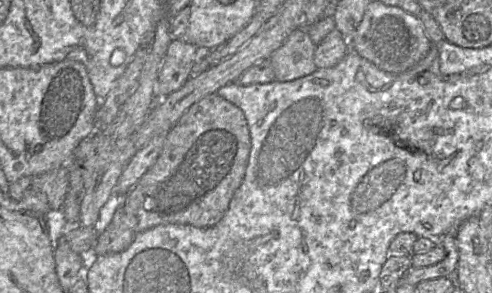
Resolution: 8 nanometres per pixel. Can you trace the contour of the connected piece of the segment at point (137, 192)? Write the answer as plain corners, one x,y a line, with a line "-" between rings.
217,94
208,95
192,105
166,135
162,151
155,163
123,198
121,206
123,206
125,212
130,218
130,225
135,233
137,234
155,226
164,224
183,224
198,228
207,228
216,225
227,212
235,191
240,187
243,181
250,149
251,141
247,121
243,112
238,107

